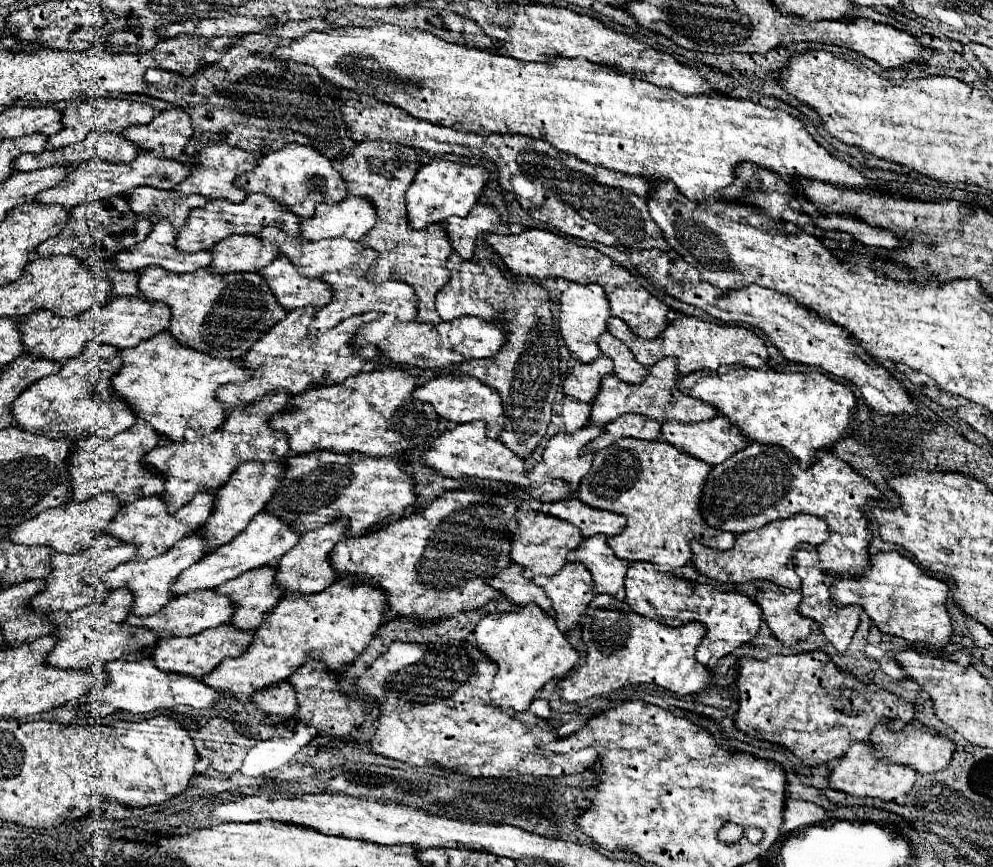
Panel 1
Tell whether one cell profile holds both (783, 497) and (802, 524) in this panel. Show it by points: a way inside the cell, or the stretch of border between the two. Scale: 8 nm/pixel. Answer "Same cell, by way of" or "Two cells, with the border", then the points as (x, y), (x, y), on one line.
Two cells, with the border (736, 536), (741, 533), (761, 529), (761, 527), (773, 521), (790, 519), (791, 517), (805, 514), (814, 515), (827, 522), (830, 537), (823, 544)

